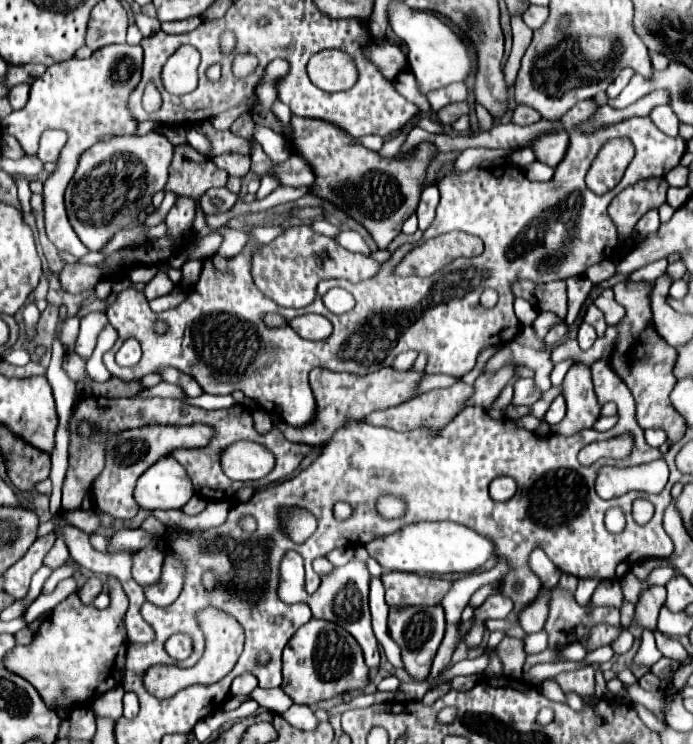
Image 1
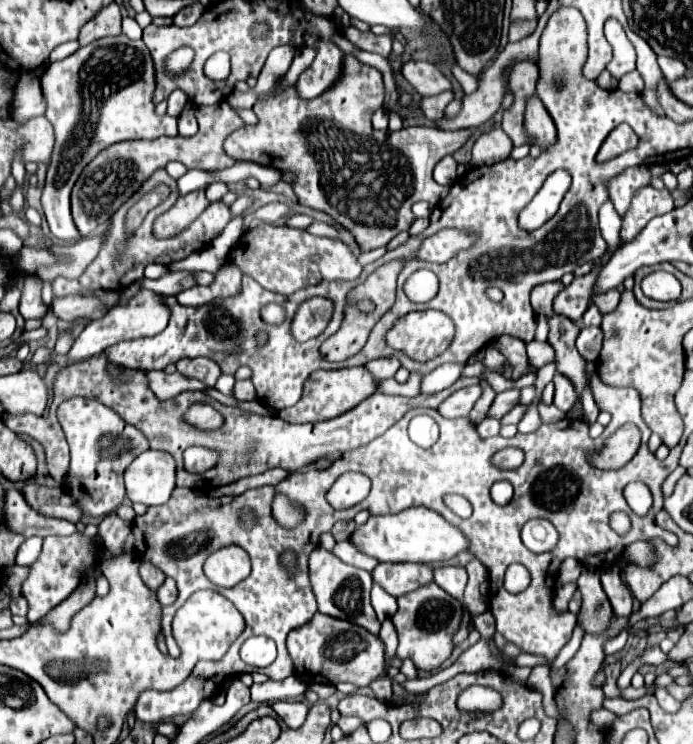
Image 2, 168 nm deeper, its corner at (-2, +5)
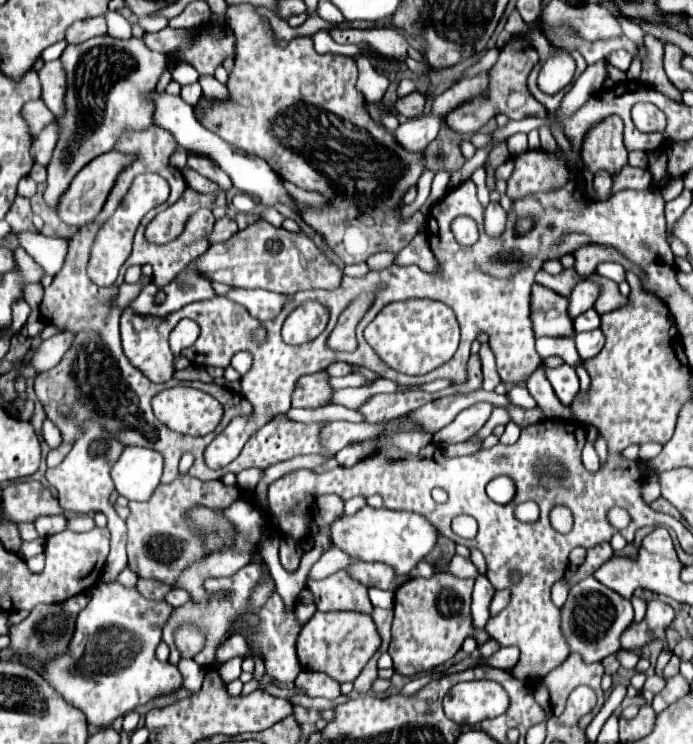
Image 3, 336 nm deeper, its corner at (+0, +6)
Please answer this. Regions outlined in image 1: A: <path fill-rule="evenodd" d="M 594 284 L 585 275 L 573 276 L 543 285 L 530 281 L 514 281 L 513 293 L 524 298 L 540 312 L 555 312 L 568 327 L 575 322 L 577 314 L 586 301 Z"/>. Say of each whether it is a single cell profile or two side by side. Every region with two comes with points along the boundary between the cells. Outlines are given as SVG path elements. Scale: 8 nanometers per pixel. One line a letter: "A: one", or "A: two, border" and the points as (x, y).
A: two, border (564, 281), (567, 295), (567, 311), (562, 321)

